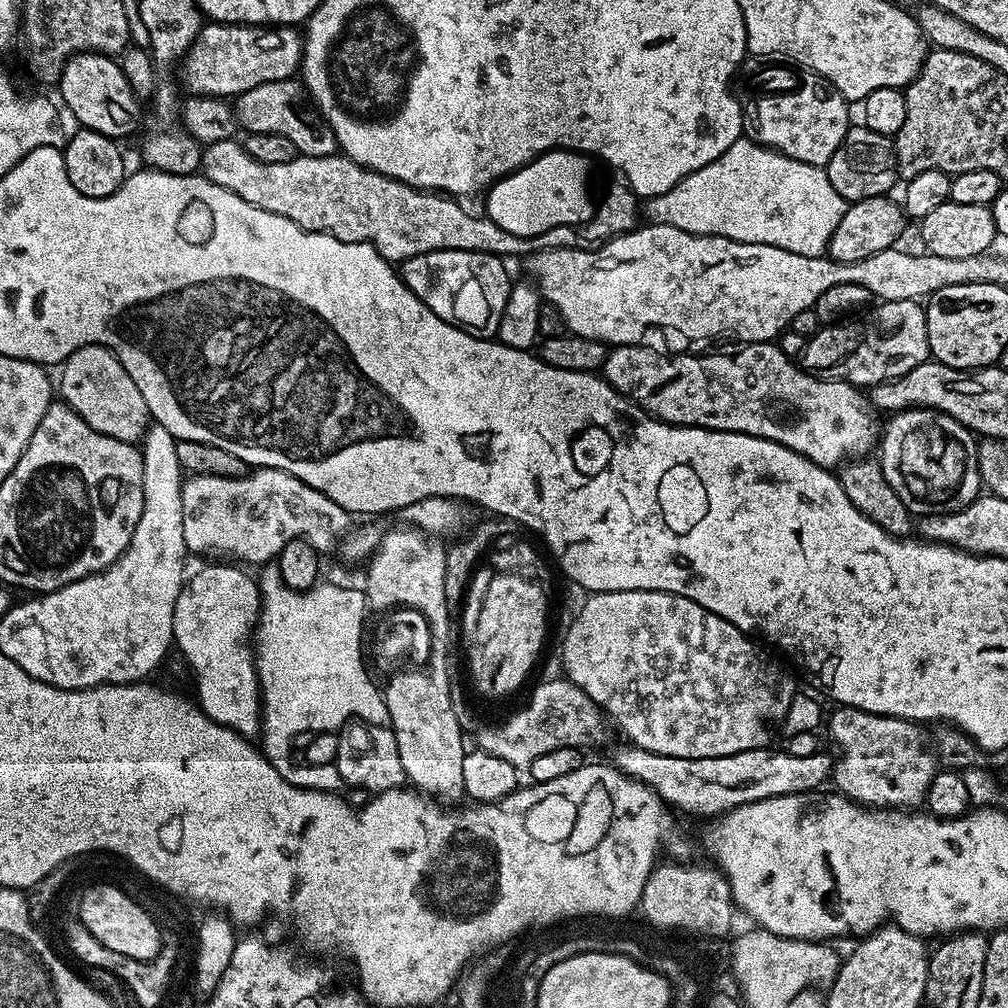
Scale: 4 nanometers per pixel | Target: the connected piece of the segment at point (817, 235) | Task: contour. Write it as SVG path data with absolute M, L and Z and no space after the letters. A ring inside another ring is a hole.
M741 138L734 141L730 146L730 150L726 150L718 158L714 158L714 162L710 162L706 166L702 166L702 170L694 170L686 178L682 178L674 185L669 192L655 197L651 201L652 204L647 205L646 212L652 215L653 221L669 224L678 230L686 230L695 236L725 236L731 240L737 240L743 244L765 244L766 246L778 246L782 250L790 250L794 254L802 254L803 256L822 256L827 253L828 243L834 234L834 230L838 230L838 222L842 222L842 214L846 207L846 201L838 194L838 190L834 190L834 186L830 186L830 178L827 171L823 167L815 164L807 164L806 162L798 162L789 156L783 156L780 152L773 152L772 149L764 147L763 144L755 139Z

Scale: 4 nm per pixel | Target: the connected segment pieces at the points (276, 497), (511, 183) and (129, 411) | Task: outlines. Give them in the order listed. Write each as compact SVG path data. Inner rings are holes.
M257 467L243 476L185 479L182 518L189 553L225 552L228 555L225 557L245 560L240 561L245 565L264 566L275 561L286 542L291 540L305 540L321 554L327 553L327 548L335 544L337 547L338 541L349 531L350 513L288 472Z
M552 149L541 153L530 163L508 173L495 181L487 191L485 213L488 219L496 225L508 230L510 234L519 237L537 236L541 232L553 229L554 226L574 225L586 223L595 212L593 201L588 196L588 160L585 153L578 153L572 149Z
M99 344L79 348L68 356L59 372L59 399L69 404L94 430L127 444L143 441L150 427L148 407L138 386L134 386L134 378L126 374L122 362L109 348L101 348Z

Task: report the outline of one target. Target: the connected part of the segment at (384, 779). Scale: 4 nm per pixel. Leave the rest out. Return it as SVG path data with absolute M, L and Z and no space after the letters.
M349 722L339 729L338 754L334 771L348 784L365 788L368 794L389 792L405 783L405 757L400 754L392 729L382 724Z

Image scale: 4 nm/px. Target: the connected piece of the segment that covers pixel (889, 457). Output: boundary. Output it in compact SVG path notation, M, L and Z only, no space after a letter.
M906 408L903 412L895 413L889 420L892 421L882 428L878 459L882 474L886 474L886 482L894 486L894 494L898 494L904 504L914 508L916 504L915 511L920 511L920 514L928 514L933 510L941 513L957 512L970 506L970 502L974 502L981 495L982 481L976 453L978 440L966 426L932 408Z

